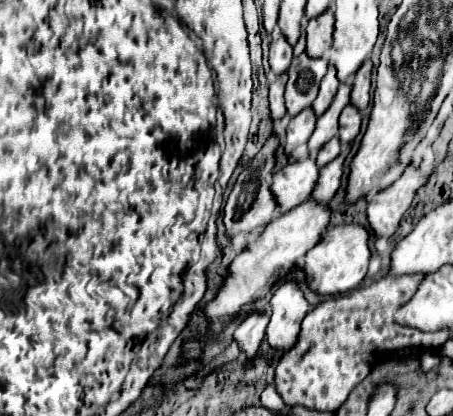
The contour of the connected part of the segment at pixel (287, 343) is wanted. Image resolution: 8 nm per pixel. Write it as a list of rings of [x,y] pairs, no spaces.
[[[288,281],[276,289],[270,299],[270,307],[272,315],[266,327],[266,341],[272,349],[288,351],[300,333],[300,323],[308,313],[308,301],[298,285]]]

